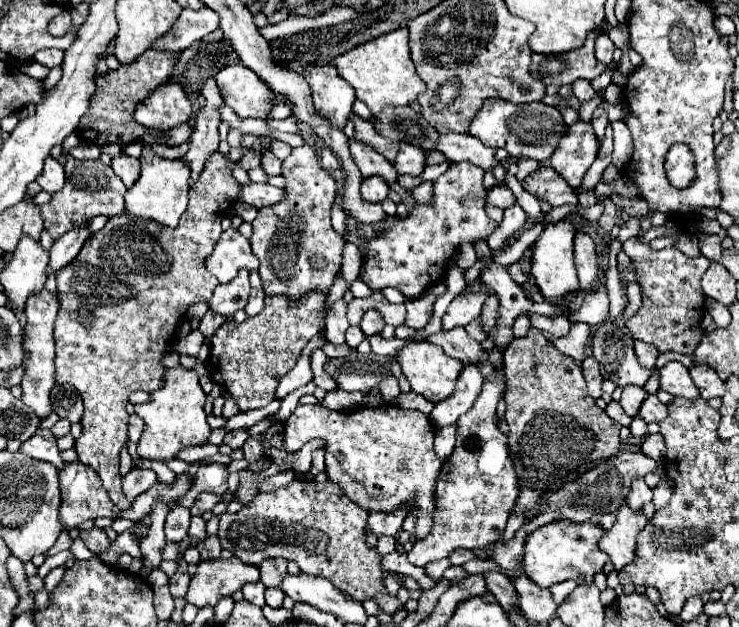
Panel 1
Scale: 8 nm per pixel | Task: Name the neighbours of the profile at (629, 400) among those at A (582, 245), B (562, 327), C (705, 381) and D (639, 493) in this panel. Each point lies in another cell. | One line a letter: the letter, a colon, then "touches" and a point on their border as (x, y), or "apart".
A: apart
B: apart
C: apart
D: apart

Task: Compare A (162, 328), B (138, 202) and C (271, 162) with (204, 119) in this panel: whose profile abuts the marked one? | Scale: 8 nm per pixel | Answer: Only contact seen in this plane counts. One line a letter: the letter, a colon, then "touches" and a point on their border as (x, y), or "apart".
A: touches (202, 167)
B: touches (189, 170)
C: apart

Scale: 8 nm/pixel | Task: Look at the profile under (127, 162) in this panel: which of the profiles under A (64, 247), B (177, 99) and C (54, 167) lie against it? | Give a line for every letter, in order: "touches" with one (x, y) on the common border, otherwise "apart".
A: apart
B: apart
C: apart

